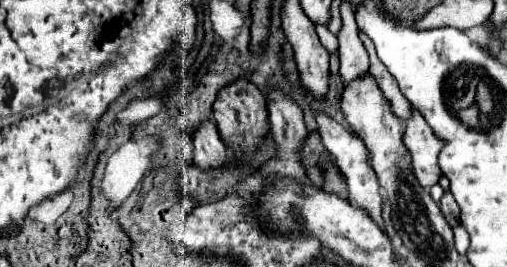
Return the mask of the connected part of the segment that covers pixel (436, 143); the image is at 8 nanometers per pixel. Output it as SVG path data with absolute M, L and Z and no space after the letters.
M411 111L411 117L403 123L403 145L411 155L411 169L415 179L423 183L423 189L431 189L443 177L439 171L437 155L443 149L443 139L439 139L419 111Z

